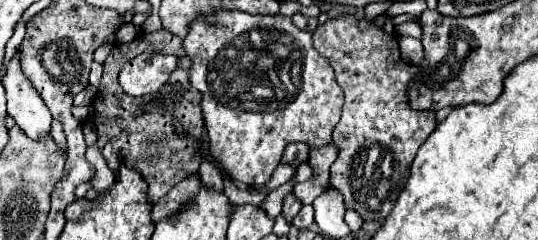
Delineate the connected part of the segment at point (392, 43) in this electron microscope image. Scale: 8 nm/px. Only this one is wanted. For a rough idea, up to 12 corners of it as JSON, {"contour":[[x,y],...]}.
{"contour":[[326,20],[344,90],[330,186],[382,222],[434,112],[414,112],[396,34]]}

